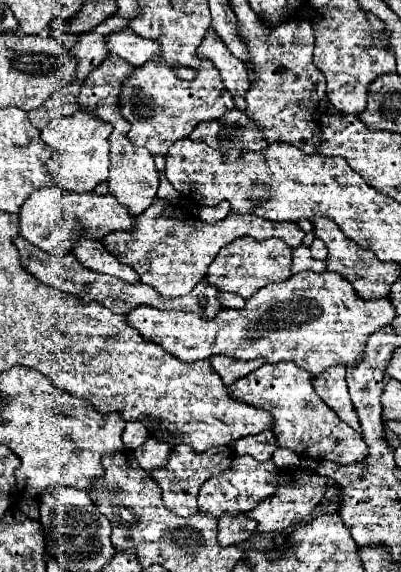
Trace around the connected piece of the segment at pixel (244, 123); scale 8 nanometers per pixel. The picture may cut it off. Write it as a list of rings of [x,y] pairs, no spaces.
[[[238,109],[228,111],[220,121],[204,121],[200,123],[192,135],[192,141],[204,141],[212,149],[228,151],[228,149],[248,149],[258,151],[266,149],[268,141],[264,141],[264,133],[260,127]]]

